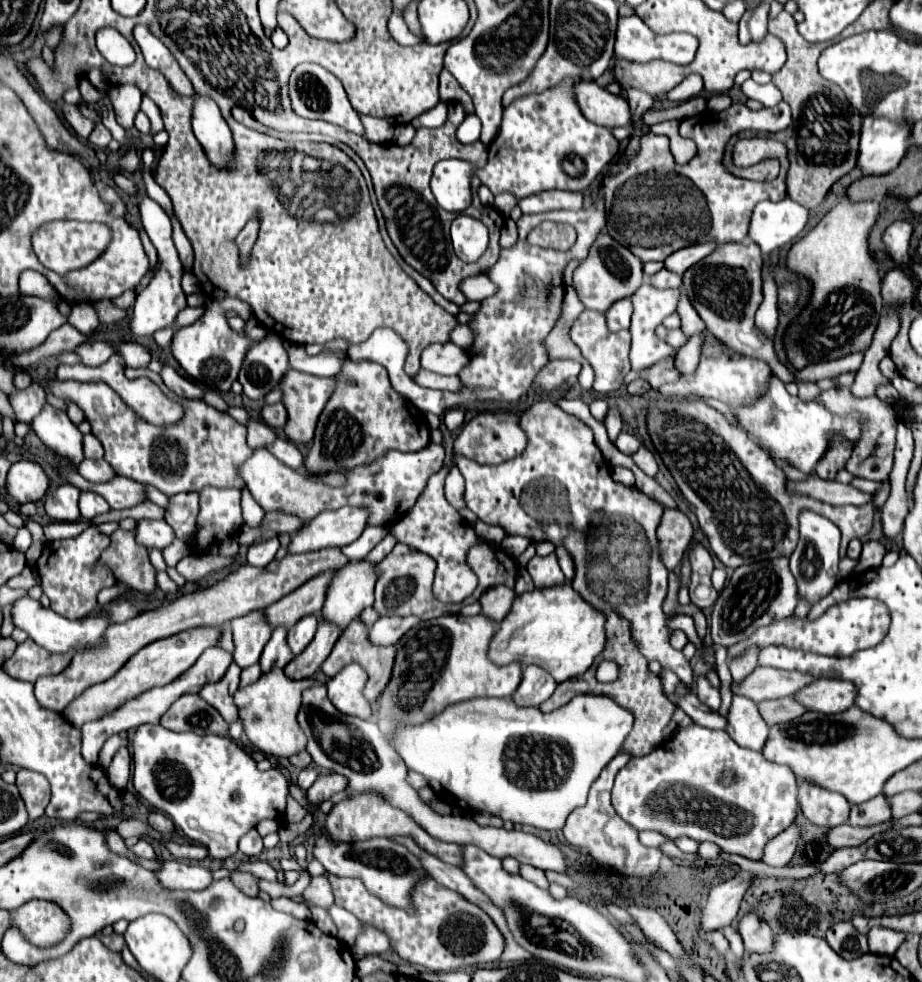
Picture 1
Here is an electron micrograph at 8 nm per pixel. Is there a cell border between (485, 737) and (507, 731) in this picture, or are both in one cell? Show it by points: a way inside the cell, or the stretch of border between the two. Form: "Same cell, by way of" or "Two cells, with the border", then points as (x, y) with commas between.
Same cell, by way of (496, 737)

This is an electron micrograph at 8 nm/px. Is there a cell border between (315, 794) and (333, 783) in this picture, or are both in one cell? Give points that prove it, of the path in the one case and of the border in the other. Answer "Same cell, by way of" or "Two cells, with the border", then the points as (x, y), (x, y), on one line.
Same cell, by way of (322, 786)

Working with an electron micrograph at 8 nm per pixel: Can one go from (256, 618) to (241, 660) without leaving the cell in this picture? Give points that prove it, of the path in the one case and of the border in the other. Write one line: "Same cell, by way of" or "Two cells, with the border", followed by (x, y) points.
Same cell, by way of (241, 637)

